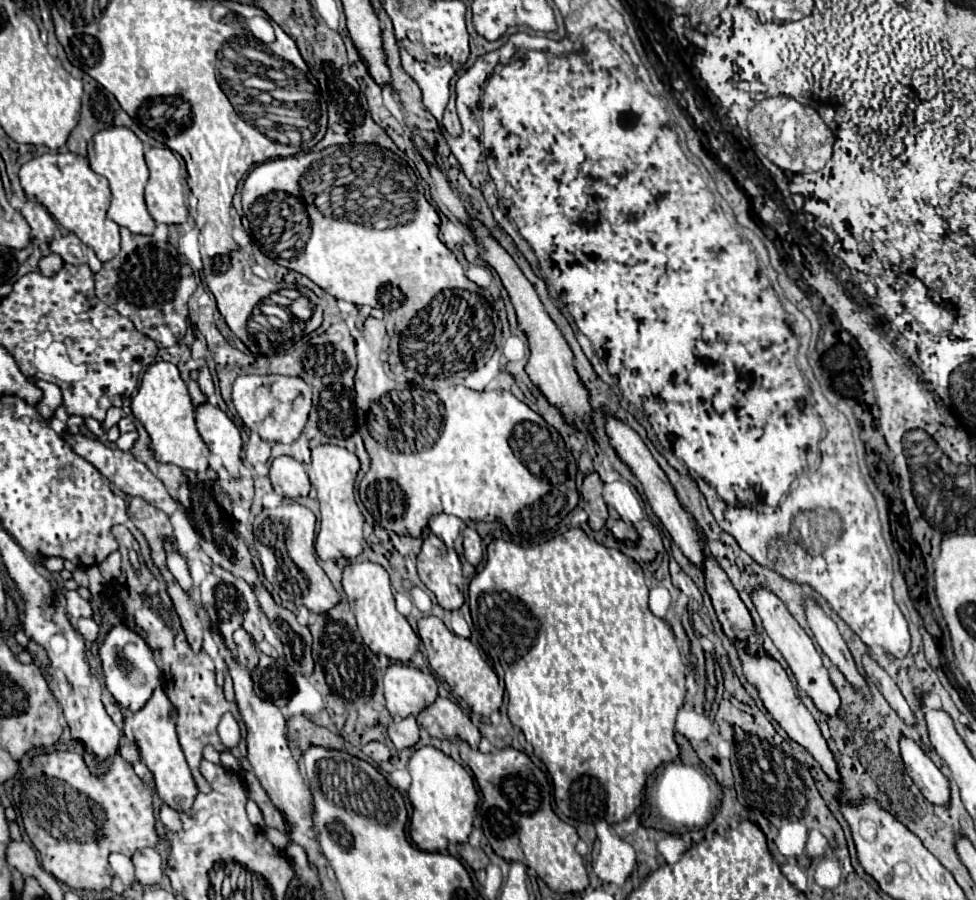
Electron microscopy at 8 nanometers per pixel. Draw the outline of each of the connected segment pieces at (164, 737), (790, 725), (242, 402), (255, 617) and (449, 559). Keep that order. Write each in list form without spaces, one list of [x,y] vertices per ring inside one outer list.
[[[158,687],[154,691],[154,695],[150,697],[150,701],[136,713],[126,713],[124,719],[124,735],[136,743],[136,747],[140,749],[140,755],[144,759],[144,763],[148,765],[148,769],[154,773],[156,779],[156,793],[160,795],[160,799],[176,809],[176,811],[190,811],[192,803],[198,795],[198,787],[196,781],[190,773],[190,767],[184,759],[180,741],[178,741],[178,733],[176,733],[176,711],[172,707],[172,703],[168,701],[166,693],[162,687]]]
[[[758,649],[754,653],[750,651],[742,651],[740,653],[740,663],[742,663],[742,673],[748,679],[748,683],[752,687],[756,687],[758,697],[762,699],[766,711],[778,721],[778,725],[788,733],[788,737],[796,743],[800,743],[808,753],[812,753],[812,757],[822,765],[822,769],[826,771],[826,775],[834,781],[840,779],[840,775],[836,773],[836,761],[832,761],[832,753],[828,753],[828,745],[814,721],[814,717],[808,713],[808,709],[804,707],[804,703],[798,699],[792,681],[788,677],[788,673],[782,669],[782,665],[778,661],[774,661],[766,651]]]
[[[242,375],[234,381],[232,403],[244,425],[270,443],[294,443],[312,409],[312,389],[300,377]]]
[[[256,607],[244,611],[244,623],[242,623],[242,629],[248,631],[256,643],[260,643],[264,639],[264,633],[262,633],[262,619],[260,619],[260,611]]]
[[[428,535],[418,555],[418,575],[422,583],[436,595],[442,609],[454,611],[464,603],[466,579],[454,549],[448,549],[442,539]]]

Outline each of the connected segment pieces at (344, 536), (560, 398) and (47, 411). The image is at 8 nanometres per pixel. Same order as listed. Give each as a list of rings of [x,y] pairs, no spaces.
[[[318,445],[312,449],[310,479],[318,491],[320,501],[320,531],[316,537],[316,553],[320,559],[338,559],[338,557],[356,557],[362,553],[362,525],[365,523],[356,499],[354,499],[354,481],[360,469],[360,461],[354,453],[339,445]]]
[[[472,219],[472,233],[474,233],[474,237],[476,237],[476,241],[482,249],[480,257],[490,267],[494,267],[498,271],[498,275],[500,275],[500,279],[502,279],[502,283],[504,283],[504,287],[510,293],[510,299],[514,303],[520,329],[528,335],[530,361],[526,365],[526,371],[528,371],[530,379],[534,381],[534,385],[538,385],[538,389],[546,395],[546,399],[552,405],[558,405],[562,409],[562,413],[566,415],[566,419],[570,423],[576,423],[580,429],[586,429],[586,421],[588,421],[588,415],[590,415],[590,401],[588,401],[588,391],[580,383],[580,377],[574,369],[574,355],[572,355],[570,345],[566,343],[560,329],[554,325],[554,321],[544,311],[532,283],[522,275],[522,271],[518,269],[514,259],[500,247],[500,243],[488,233],[488,229],[482,223],[478,223],[476,219]]]
[[[34,379],[34,385],[40,387],[40,391],[42,391],[42,399],[36,403],[40,415],[42,415],[44,419],[52,419],[52,417],[54,417],[54,411],[62,405],[60,387],[54,385],[54,383],[42,381],[42,379]]]

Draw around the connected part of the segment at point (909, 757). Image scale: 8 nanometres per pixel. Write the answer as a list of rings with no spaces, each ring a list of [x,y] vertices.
[[[900,735],[900,751],[906,773],[912,777],[914,785],[922,791],[922,795],[936,805],[946,805],[950,799],[950,785],[942,771],[932,763],[932,759],[920,749],[914,739],[906,735]]]

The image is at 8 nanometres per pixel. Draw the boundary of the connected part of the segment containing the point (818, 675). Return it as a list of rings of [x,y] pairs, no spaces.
[[[756,587],[750,597],[752,597],[752,603],[754,603],[754,607],[756,607],[760,619],[762,619],[764,631],[768,633],[768,637],[774,641],[774,645],[778,647],[778,651],[782,653],[782,657],[784,657],[786,663],[790,665],[790,669],[792,669],[792,673],[794,673],[794,677],[796,677],[796,681],[798,681],[798,687],[800,687],[808,697],[814,699],[814,705],[816,705],[822,713],[826,713],[826,715],[836,713],[836,709],[840,707],[840,695],[836,693],[836,689],[834,689],[834,685],[832,685],[832,681],[830,681],[830,677],[828,677],[826,667],[822,665],[822,659],[820,659],[820,655],[818,655],[818,651],[816,651],[812,639],[804,633],[804,629],[802,629],[802,627],[798,625],[798,621],[790,615],[790,611],[786,609],[786,605],[784,605],[772,591],[768,591],[766,587]]]

